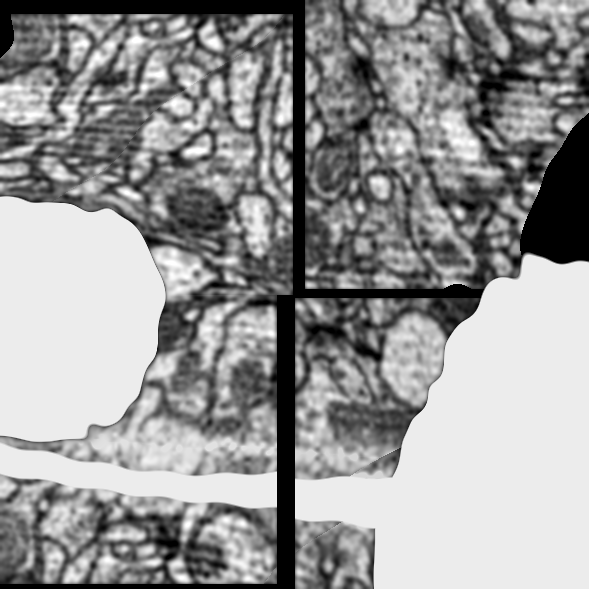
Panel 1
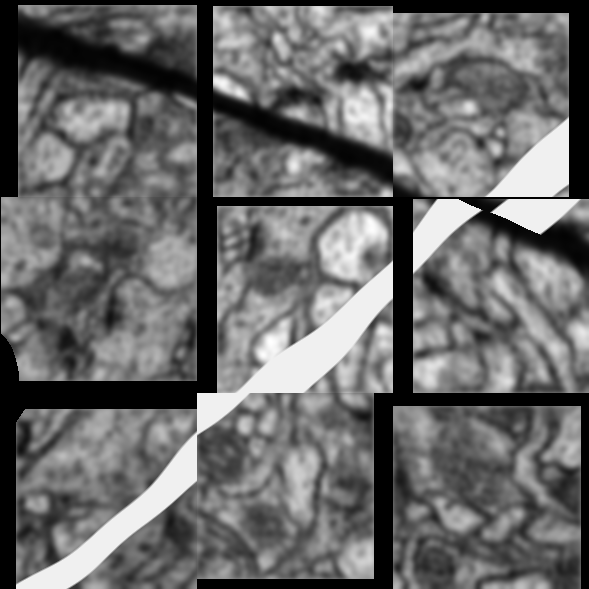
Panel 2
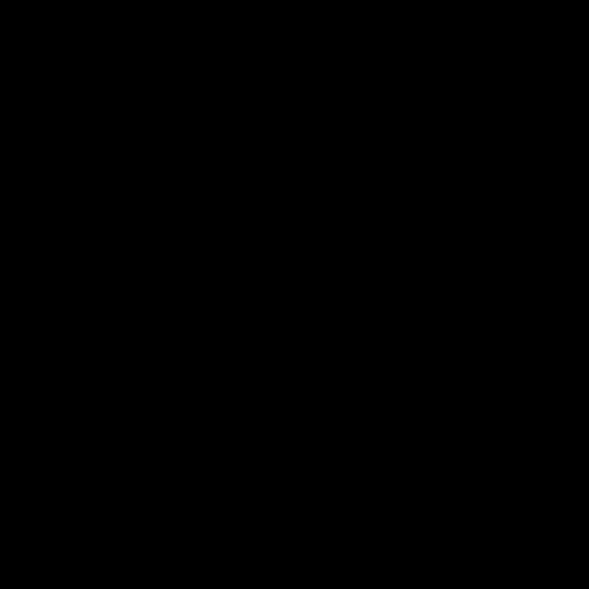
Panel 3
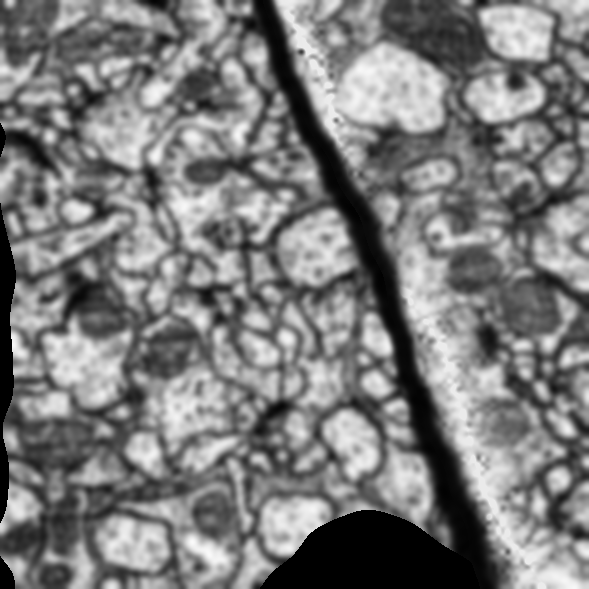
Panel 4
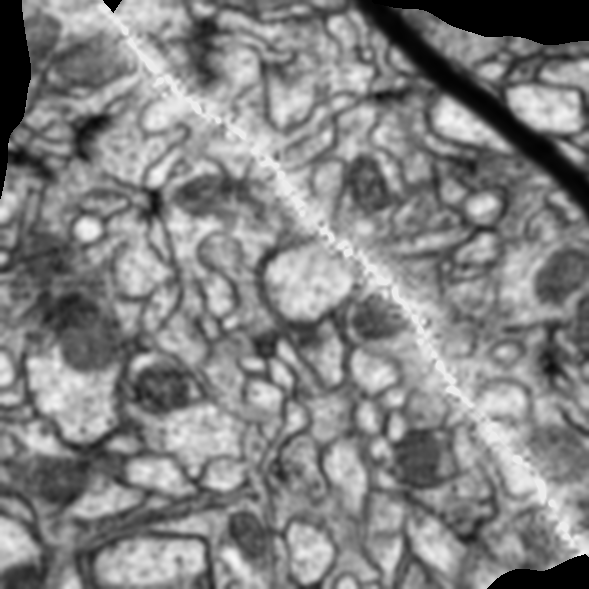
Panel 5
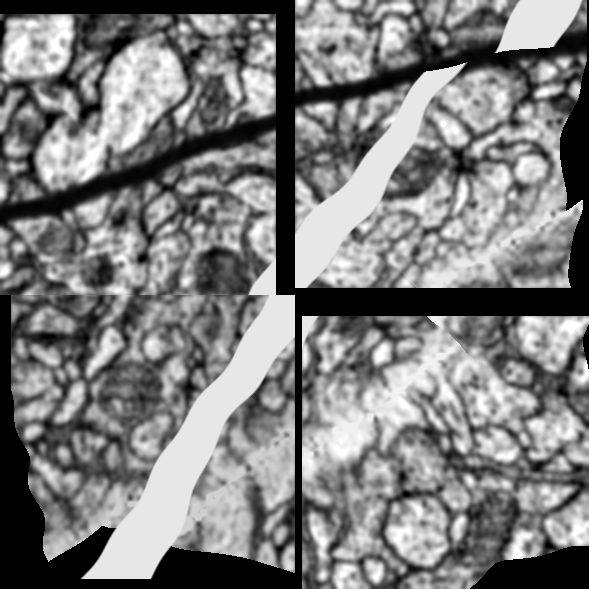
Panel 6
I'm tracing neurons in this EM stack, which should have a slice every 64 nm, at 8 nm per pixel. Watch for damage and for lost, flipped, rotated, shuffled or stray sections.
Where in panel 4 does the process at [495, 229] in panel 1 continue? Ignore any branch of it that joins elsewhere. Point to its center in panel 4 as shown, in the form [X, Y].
[558, 480]

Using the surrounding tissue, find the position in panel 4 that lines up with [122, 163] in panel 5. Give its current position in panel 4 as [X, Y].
[117, 142]

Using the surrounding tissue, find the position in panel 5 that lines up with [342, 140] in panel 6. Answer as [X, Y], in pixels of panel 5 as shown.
[257, 188]

